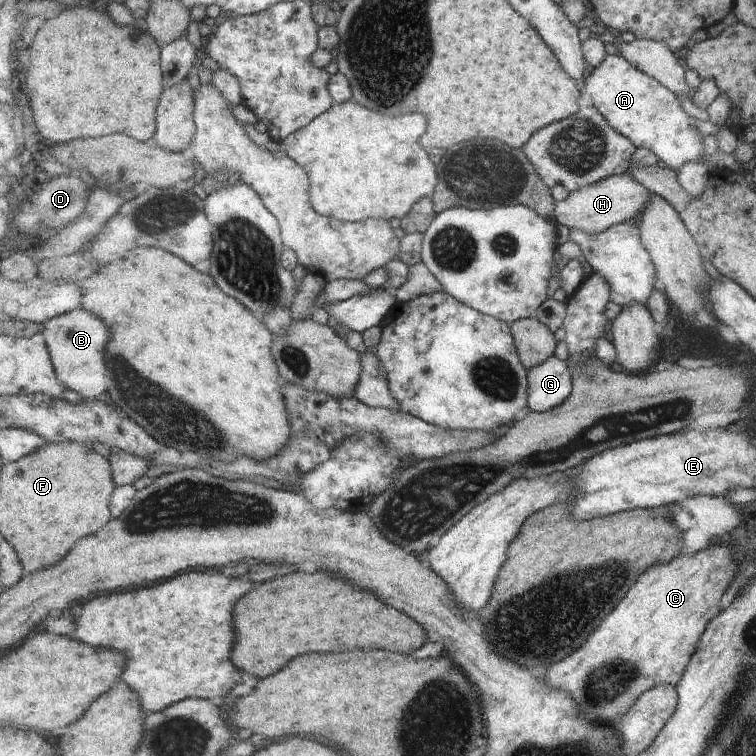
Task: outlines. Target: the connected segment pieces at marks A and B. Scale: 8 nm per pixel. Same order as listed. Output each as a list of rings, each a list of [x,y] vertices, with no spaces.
[[[608,55],[601,66],[590,69],[581,90],[585,101],[589,101],[592,106],[597,107],[597,110],[608,119],[609,124],[619,134],[625,135],[631,142],[634,142],[637,149],[646,148],[651,150],[661,160],[662,166],[674,171],[680,166],[687,164],[687,162],[697,162],[697,160],[700,160],[706,163],[705,156],[703,155],[705,148],[703,148],[702,137],[691,126],[690,116],[687,116],[681,110],[681,106],[679,106],[679,102],[675,98],[675,93],[670,91],[668,87],[663,86],[656,78],[645,74],[645,71],[633,66],[633,63],[625,60],[623,56]]]
[[[81,309],[52,318],[42,324],[42,327],[41,332],[45,337],[59,382],[81,394],[84,399],[97,399],[103,396],[109,390],[109,376],[105,362],[105,350],[111,340],[109,326],[93,312]]]

